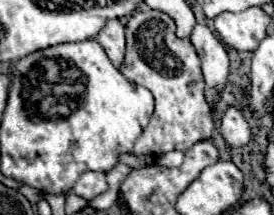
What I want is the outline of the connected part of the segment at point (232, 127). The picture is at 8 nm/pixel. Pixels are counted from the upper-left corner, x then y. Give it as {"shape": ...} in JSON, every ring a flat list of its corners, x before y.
{"shape":[[231,105,221,119,221,135,229,147,241,147,251,139,251,129,243,119,243,111]]}

